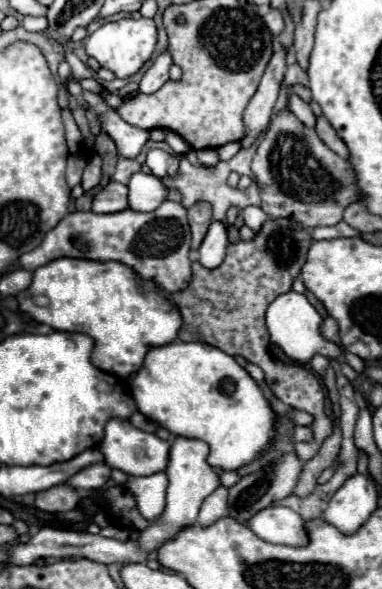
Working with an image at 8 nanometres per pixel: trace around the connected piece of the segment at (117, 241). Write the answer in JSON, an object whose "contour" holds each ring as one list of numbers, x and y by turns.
{"contour":[[164,200,154,212,134,212,134,210,122,210,122,212,114,212,114,214,94,214,94,212,72,212,68,216,64,216,56,228,52,228,40,246,36,246,34,250,22,254,18,258,18,262,22,264,22,268,34,272,36,268,48,264,50,260,56,258,88,258,88,260,118,260,124,262,128,266,132,266,136,270,136,274,140,278,148,278,154,280,164,292,172,294,178,290,184,290,190,280,192,280,192,268,190,268,190,242,192,242,192,234,190,234,190,226,186,220,186,208,178,202,172,200]]}

